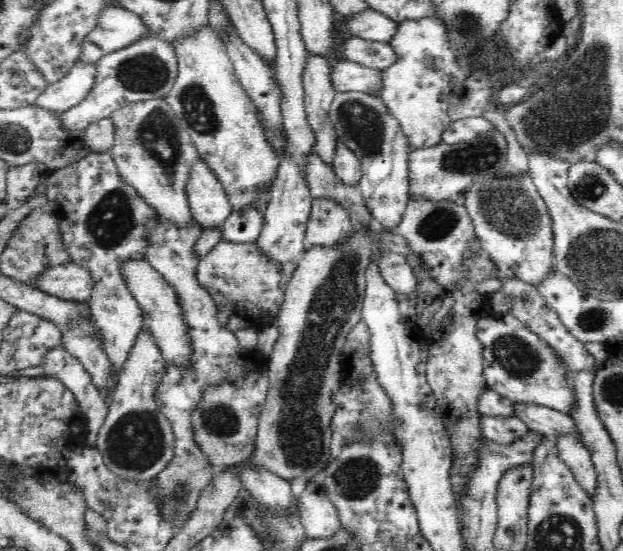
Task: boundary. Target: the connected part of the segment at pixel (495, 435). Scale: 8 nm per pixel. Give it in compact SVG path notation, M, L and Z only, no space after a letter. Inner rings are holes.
M483 415L479 419L482 435L493 443L513 443L515 439L521 439L530 431L528 425L519 417L491 417Z

